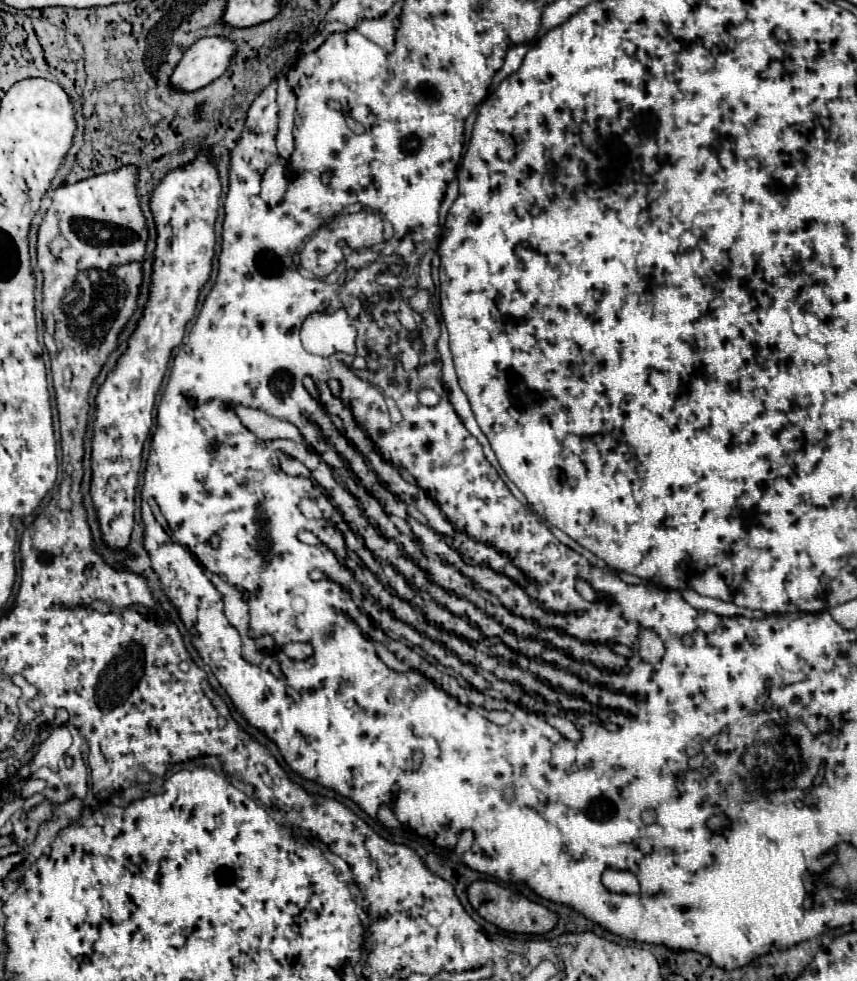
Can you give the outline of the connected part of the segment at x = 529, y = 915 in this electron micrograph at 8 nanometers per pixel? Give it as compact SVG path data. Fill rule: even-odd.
M479 879L475 883L471 883L471 887L467 889L467 897L469 897L469 903L473 905L473 909L483 917L487 919L489 923L497 925L499 929L503 931L511 931L511 933L535 933L535 935L541 935L541 933L547 933L551 931L555 925L557 925L557 913L549 911L545 905L541 903L535 903L535 901L529 901L527 897L519 897L519 905L515 909L515 901L511 899L511 891L495 881L487 881L487 879Z

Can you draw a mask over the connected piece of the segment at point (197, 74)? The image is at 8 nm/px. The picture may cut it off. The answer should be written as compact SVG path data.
M203 37L195 41L173 71L171 85L181 91L197 91L221 77L237 53L237 43L227 37Z

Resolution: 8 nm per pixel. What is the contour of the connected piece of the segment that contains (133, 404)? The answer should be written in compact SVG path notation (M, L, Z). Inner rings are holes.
M199 153L193 163L183 169L169 171L151 199L151 211L159 231L151 297L143 319L131 335L127 353L109 373L97 395L91 497L99 515L103 539L115 549L127 547L133 531L135 487L139 479L143 443L153 425L155 393L161 387L175 345L183 339L187 321L195 315L199 291L207 283L213 267L213 225L219 209L219 195L221 183L217 169L209 163L209 153Z

